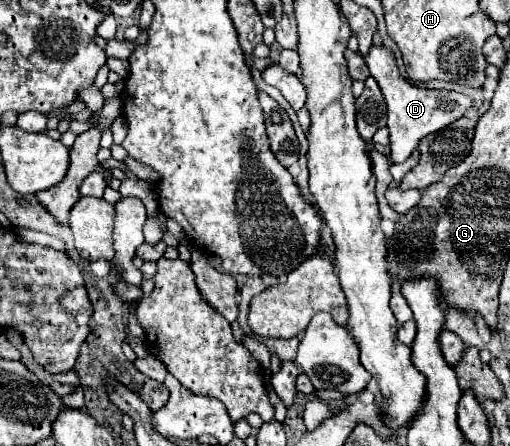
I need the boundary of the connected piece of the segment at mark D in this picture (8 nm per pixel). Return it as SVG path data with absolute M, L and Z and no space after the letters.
M371 45L369 53L365 55L365 63L367 63L371 75L375 77L375 81L379 83L381 93L387 103L387 115L389 115L387 127L391 133L389 149L391 149L391 161L395 161L395 163L403 163L425 135L451 125L451 121L457 121L473 107L473 99L463 93L421 89L421 87L405 81L397 69L393 53L383 45L381 47Z

